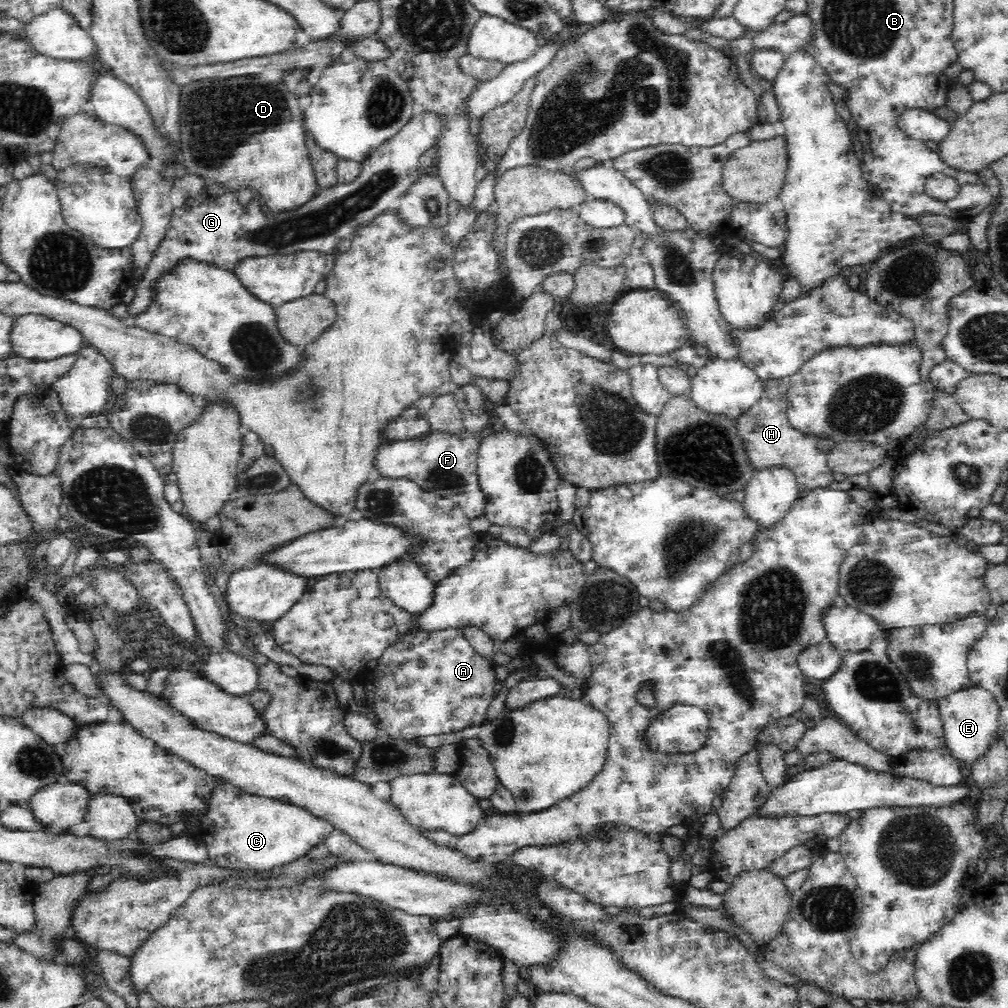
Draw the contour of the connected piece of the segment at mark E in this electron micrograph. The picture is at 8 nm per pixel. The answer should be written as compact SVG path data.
M970 685L966 689L950 692L937 699L946 741L952 756L962 766L968 766L978 758L997 736L1000 706L990 690Z

